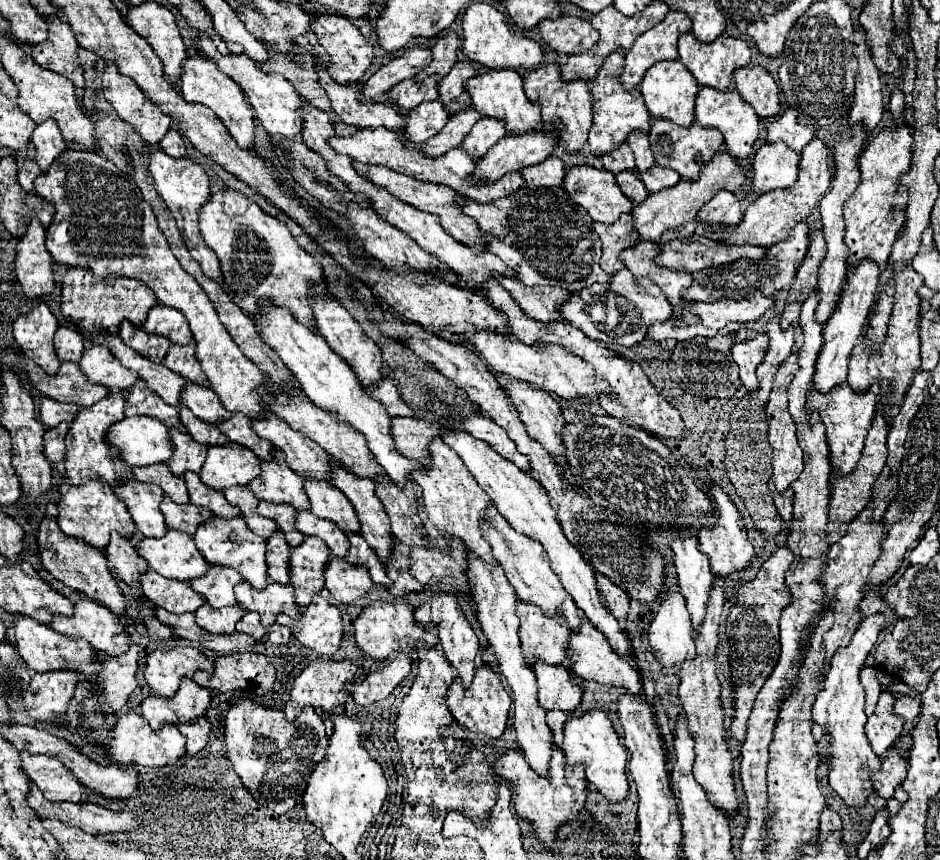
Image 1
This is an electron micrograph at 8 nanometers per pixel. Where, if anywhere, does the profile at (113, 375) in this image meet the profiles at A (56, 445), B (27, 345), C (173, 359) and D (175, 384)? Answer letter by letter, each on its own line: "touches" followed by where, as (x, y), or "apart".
A: apart
B: apart
C: apart
D: touches (121, 362)

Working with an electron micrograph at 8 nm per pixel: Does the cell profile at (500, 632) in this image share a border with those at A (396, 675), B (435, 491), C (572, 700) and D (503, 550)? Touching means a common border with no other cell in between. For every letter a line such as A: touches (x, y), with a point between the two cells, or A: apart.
A: apart
B: touches (481, 559)
C: touches (537, 690)
D: touches (509, 583)

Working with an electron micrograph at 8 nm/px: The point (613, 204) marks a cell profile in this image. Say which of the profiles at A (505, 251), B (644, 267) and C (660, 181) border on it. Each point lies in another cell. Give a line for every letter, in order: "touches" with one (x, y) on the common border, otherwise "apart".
A: touches (577, 204)
B: apart
C: apart

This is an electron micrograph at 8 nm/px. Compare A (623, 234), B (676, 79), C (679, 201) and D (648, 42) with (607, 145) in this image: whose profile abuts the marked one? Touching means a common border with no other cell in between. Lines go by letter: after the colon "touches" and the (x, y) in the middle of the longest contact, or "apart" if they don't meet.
A: apart
B: touches (644, 102)
C: apart
D: touches (621, 76)

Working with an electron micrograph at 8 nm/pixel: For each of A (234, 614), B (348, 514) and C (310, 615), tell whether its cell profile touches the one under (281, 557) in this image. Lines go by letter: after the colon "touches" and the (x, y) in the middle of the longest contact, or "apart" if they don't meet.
A: apart
B: apart
C: apart

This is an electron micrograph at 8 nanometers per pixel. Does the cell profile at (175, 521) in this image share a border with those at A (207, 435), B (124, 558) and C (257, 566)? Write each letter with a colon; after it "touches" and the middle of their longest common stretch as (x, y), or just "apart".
A: apart
B: apart
C: touches (202, 523)

